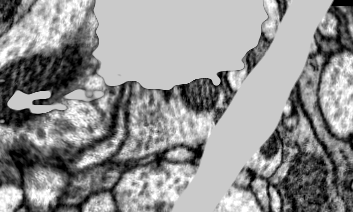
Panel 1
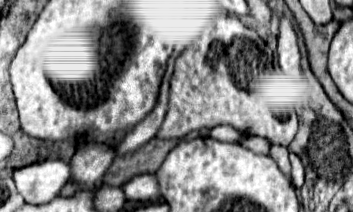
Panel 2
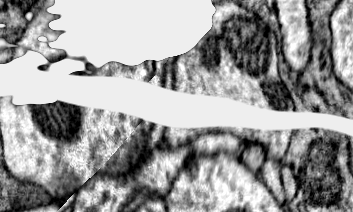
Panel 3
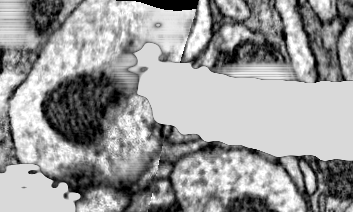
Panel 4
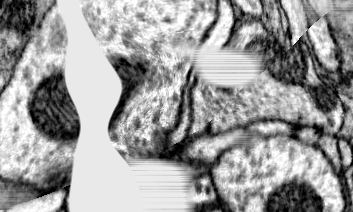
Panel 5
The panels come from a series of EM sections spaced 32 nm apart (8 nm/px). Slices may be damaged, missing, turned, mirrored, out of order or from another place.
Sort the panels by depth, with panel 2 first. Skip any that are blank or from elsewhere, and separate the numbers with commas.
2, 1, 4, 5, 3

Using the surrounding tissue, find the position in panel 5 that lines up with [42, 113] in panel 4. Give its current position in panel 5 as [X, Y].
[29, 115]

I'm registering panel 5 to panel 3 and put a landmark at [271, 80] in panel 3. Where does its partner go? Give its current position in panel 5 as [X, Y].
[312, 84]

